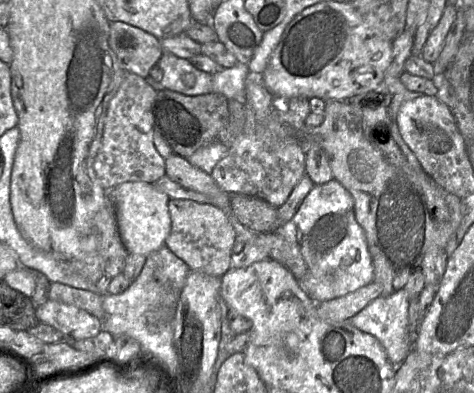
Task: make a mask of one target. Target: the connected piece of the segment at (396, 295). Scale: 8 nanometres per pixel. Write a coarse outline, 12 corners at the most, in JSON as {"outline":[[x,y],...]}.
{"outline":[[405,289],[348,321],[374,336],[395,367],[413,348]]}

